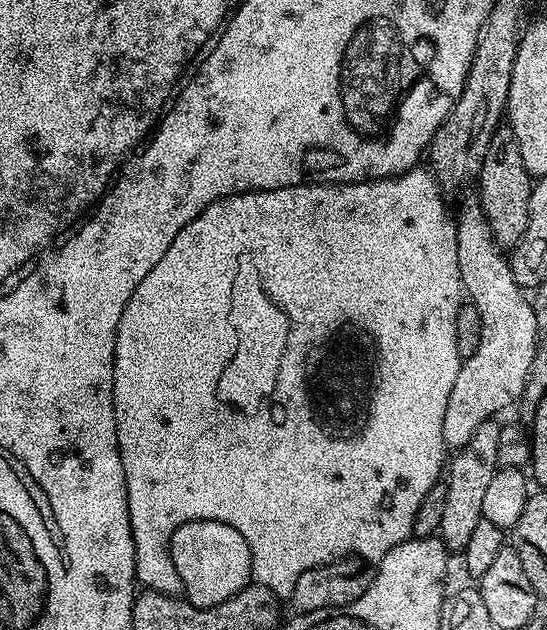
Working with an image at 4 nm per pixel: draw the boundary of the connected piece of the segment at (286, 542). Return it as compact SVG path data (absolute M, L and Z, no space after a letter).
M412 169L404 175L393 175L390 179L372 179L366 183L341 183L324 185L321 183L305 183L298 187L278 187L272 191L247 191L242 195L232 195L229 199L219 199L209 205L181 233L177 233L173 245L165 249L165 257L149 269L149 275L137 285L133 297L129 297L129 305L121 313L121 321L115 338L115 368L113 369L113 405L117 421L117 441L121 453L121 465L125 469L125 485L127 486L127 504L131 532L133 533L133 549L135 550L135 577L148 591L160 591L168 594L173 583L173 570L170 557L171 534L186 522L217 521L224 522L237 529L248 542L249 553L252 554L252 576L258 586L269 589L276 597L290 597L293 585L297 585L297 577L305 573L305 569L320 567L333 563L344 557L358 557L364 561L378 561L397 545L412 538L413 521L417 517L417 509L421 501L425 501L425 493L440 482L445 471L445 444L443 442L443 418L445 409L450 403L453 385L457 381L457 373L461 360L457 353L457 313L465 299L459 262L457 261L457 233L452 212L447 212L443 204L444 192L430 170Z

